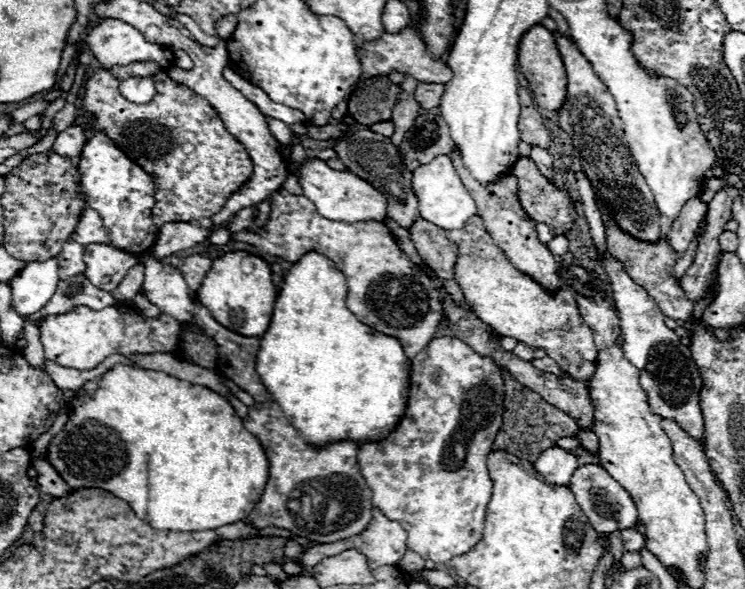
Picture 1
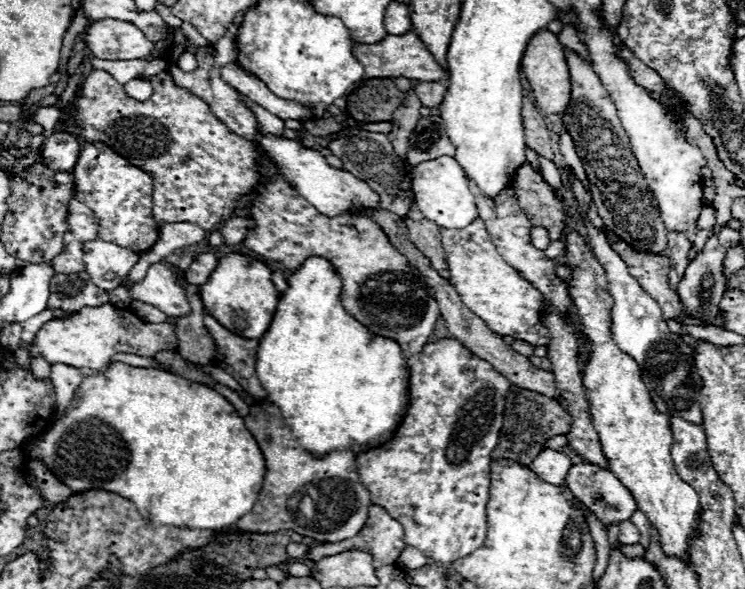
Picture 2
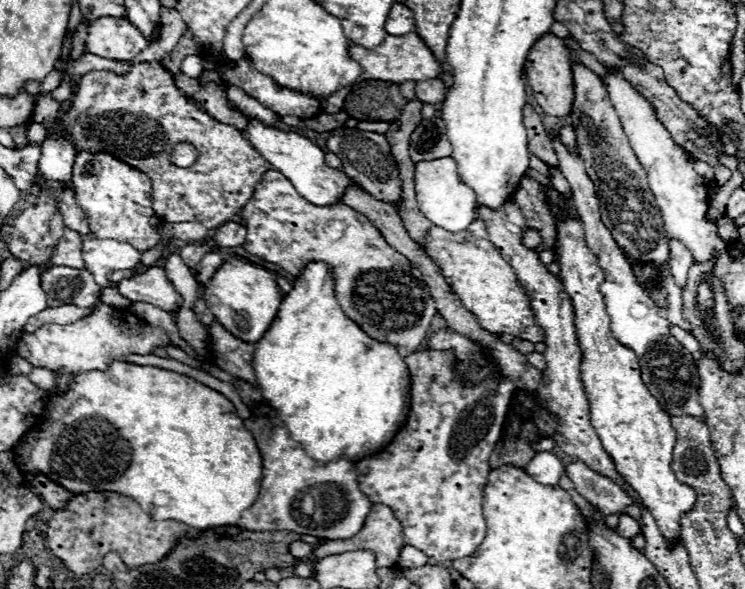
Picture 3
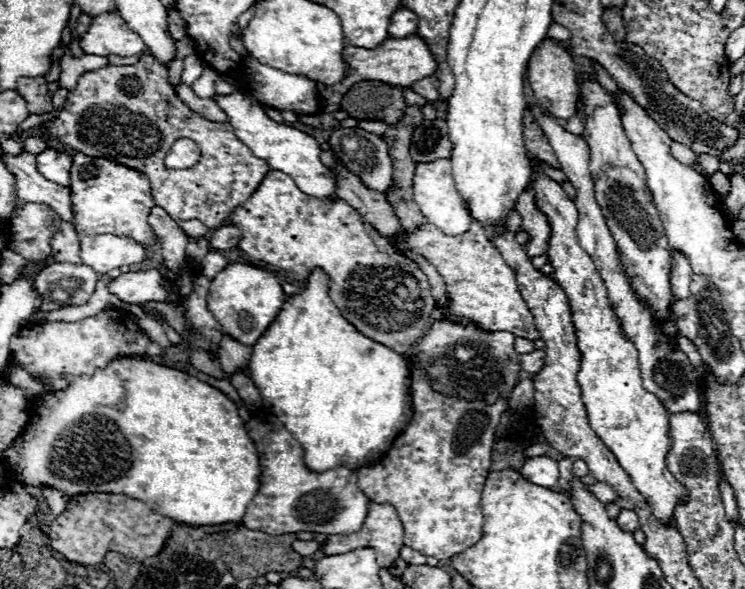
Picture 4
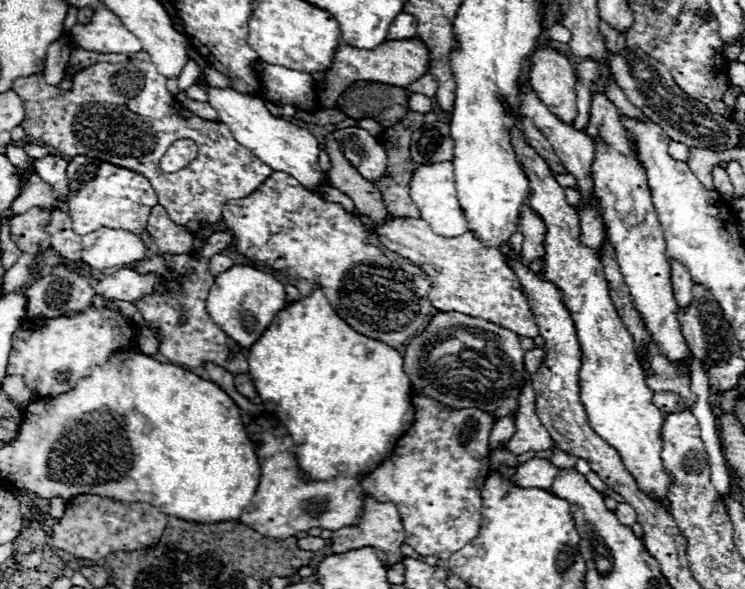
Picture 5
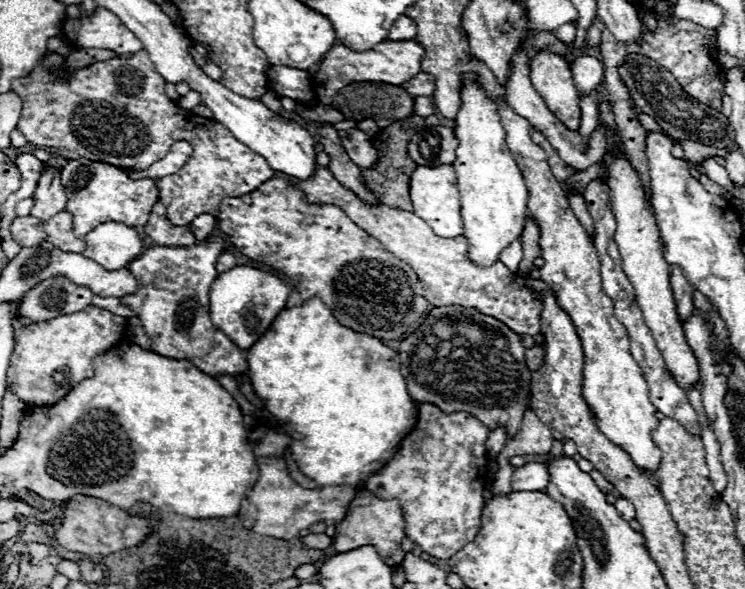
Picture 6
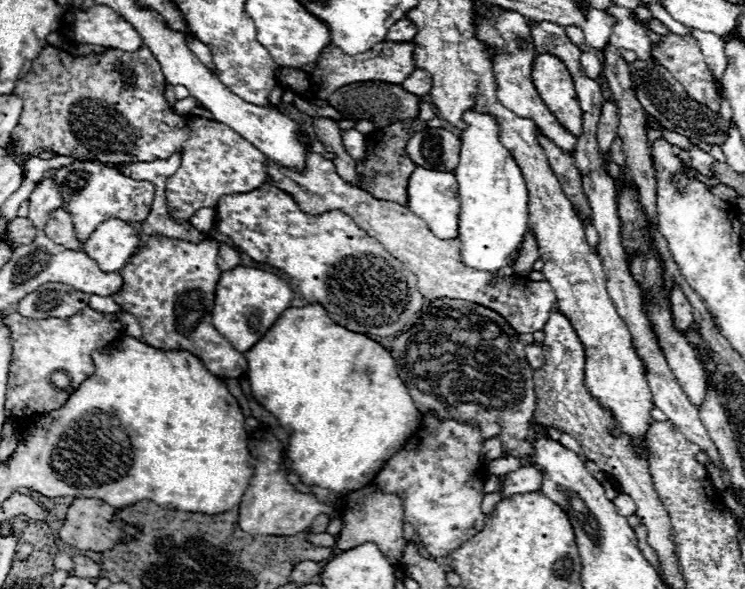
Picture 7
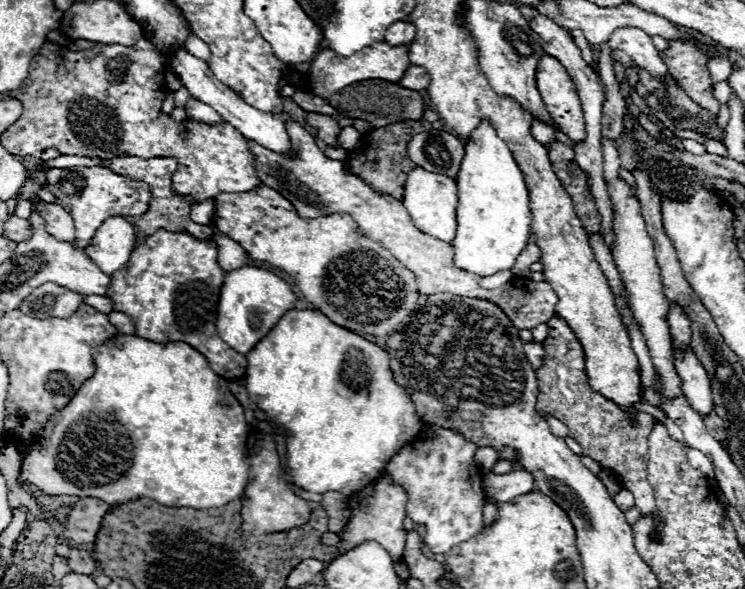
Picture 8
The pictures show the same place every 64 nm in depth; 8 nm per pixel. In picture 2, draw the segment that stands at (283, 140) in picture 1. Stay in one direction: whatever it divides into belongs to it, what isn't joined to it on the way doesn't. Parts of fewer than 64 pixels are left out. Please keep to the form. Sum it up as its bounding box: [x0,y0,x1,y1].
[240,96,284,136]

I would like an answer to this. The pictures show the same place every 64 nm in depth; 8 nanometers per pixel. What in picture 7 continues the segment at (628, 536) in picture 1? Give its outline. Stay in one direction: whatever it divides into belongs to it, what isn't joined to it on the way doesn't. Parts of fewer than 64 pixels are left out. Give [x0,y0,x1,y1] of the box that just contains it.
[614,494,634,518]

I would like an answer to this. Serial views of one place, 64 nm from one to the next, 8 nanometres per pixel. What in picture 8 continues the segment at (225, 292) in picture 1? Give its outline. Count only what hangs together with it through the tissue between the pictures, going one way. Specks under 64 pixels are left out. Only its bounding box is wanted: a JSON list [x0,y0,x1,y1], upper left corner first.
[216,266,298,354]

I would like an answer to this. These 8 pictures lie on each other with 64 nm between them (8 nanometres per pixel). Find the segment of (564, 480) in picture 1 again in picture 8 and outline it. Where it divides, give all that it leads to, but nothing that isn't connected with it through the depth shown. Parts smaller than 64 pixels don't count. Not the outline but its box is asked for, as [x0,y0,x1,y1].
[482,470,536,504]

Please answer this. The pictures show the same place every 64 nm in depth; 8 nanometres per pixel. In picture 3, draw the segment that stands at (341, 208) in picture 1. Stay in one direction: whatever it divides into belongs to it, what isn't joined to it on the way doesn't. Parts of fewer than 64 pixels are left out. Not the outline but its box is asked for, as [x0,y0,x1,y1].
[242,118,352,206]

